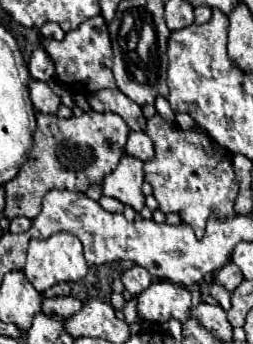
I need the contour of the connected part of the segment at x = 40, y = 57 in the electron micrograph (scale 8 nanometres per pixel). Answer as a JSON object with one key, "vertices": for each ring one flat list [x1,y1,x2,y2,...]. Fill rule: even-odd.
{"vertices":[[39,47,37,51,33,51,33,55,29,59,29,73,37,81,49,81,49,79,53,79,55,65,53,65,51,57,45,53,45,49]]}

